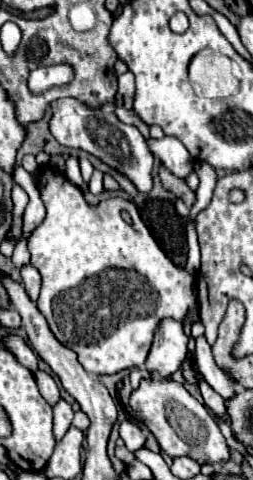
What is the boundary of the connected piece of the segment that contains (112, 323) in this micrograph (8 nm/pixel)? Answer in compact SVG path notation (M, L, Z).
M51 165L39 169L37 189L45 203L47 215L43 223L31 231L27 245L31 253L31 265L41 273L43 279L37 307L45 315L49 329L65 347L77 353L79 363L87 373L113 375L123 369L141 367L151 349L153 333L159 321L165 317L181 321L189 313L189 307L197 301L195 277L185 269L175 267L161 251L133 201L111 197L93 207L85 201L81 189Z

